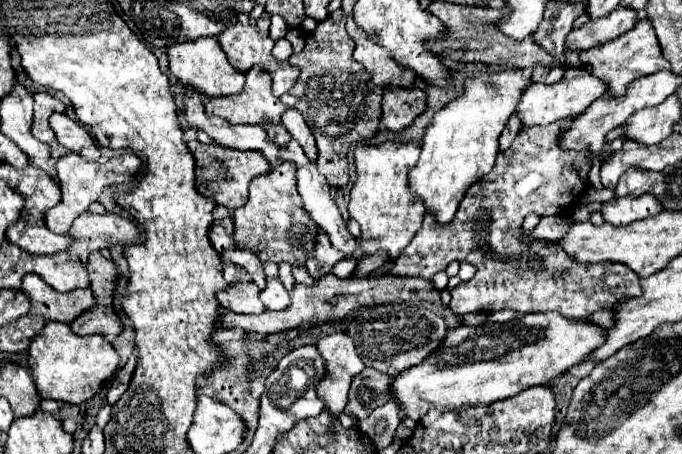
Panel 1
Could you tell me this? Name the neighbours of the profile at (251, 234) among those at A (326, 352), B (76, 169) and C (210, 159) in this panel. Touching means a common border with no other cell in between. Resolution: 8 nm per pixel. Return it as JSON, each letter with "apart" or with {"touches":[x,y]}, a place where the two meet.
{"A":"apart","B":"apart","C":{"touches":[249,184]}}

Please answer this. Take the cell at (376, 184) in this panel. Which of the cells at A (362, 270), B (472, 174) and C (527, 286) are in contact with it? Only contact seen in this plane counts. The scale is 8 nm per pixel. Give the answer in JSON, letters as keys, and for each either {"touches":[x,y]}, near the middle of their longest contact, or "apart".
{"A":{"touches":[379,250]},"B":{"touches":[408,181]},"C":{"touches":[411,238]}}

